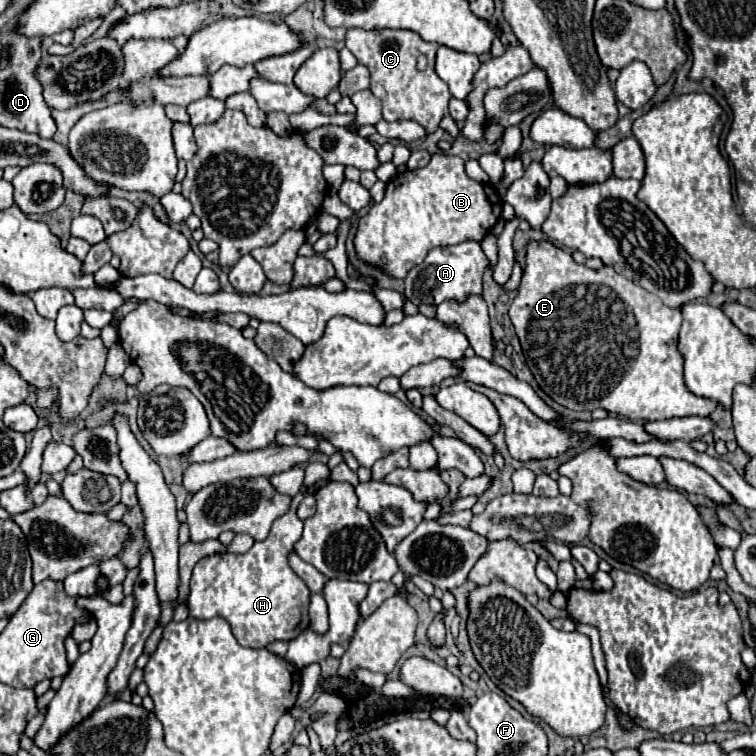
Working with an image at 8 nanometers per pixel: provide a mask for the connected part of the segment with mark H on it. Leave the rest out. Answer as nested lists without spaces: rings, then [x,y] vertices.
[[[300,490],[300,492],[294,496],[292,506],[290,506],[290,512],[286,512],[282,518],[276,518],[276,520],[272,522],[268,540],[254,542],[254,546],[252,546],[246,554],[230,554],[230,552],[226,552],[226,554],[212,554],[212,556],[204,556],[204,558],[194,566],[192,578],[190,578],[190,594],[188,594],[188,612],[190,612],[192,618],[196,618],[196,620],[208,620],[208,618],[214,618],[214,616],[224,618],[224,620],[232,626],[232,632],[234,632],[236,640],[238,640],[242,646],[246,646],[246,648],[266,648],[266,646],[268,646],[270,642],[274,642],[274,640],[286,640],[286,642],[290,642],[290,640],[294,640],[302,630],[306,630],[306,628],[310,626],[310,616],[308,616],[310,590],[308,590],[308,586],[302,582],[302,578],[300,578],[300,576],[290,568],[290,564],[288,564],[288,554],[294,552],[294,544],[296,544],[296,542],[300,540],[300,536],[302,536],[302,520],[296,516],[296,508],[298,508],[298,504],[300,504],[302,498],[304,498],[304,490]]]

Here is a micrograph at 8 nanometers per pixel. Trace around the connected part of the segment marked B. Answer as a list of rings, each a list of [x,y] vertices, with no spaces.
[[[432,154],[424,168],[404,170],[390,178],[384,200],[372,204],[368,214],[360,218],[354,238],[358,256],[368,264],[382,266],[394,278],[406,278],[410,268],[418,266],[432,248],[460,244],[470,238],[482,240],[502,212],[502,198],[494,192],[492,206],[488,188],[488,184],[466,176],[460,156]]]

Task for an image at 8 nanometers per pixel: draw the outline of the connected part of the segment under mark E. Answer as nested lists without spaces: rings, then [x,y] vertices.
[[[532,242],[526,254],[522,284],[508,314],[538,386],[554,402],[570,410],[604,408],[610,414],[626,416],[632,422],[648,422],[682,416],[704,418],[718,406],[716,402],[694,396],[684,384],[684,358],[678,350],[682,314],[664,306],[656,294],[636,286],[610,266],[590,270],[576,264],[570,252],[564,252],[550,242]]]

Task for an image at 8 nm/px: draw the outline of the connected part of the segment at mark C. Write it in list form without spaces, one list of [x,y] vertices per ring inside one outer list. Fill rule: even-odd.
[[[358,30],[346,32],[346,48],[356,56],[358,64],[370,70],[370,90],[382,100],[382,118],[388,122],[414,120],[424,126],[426,134],[440,128],[440,120],[448,114],[448,100],[452,98],[448,86],[434,72],[434,56],[438,44],[418,38],[412,30]],[[424,54],[428,60],[426,70],[416,68],[418,56]]]

